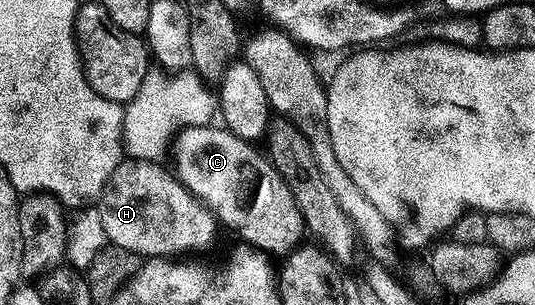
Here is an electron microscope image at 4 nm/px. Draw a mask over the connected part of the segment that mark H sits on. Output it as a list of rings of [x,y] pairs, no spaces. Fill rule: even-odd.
[[[123,159],[105,184],[105,191],[99,198],[99,210],[108,244],[135,252],[142,259],[177,259],[183,255],[180,253],[197,253],[216,239],[219,230],[219,222],[208,207],[188,193],[176,176],[165,171],[157,161]]]

